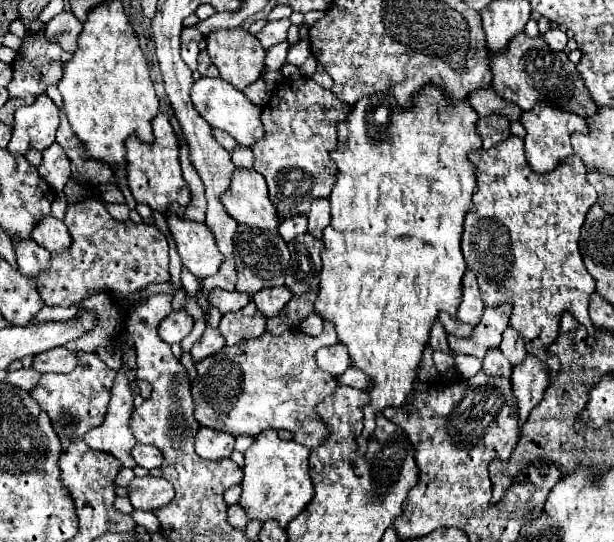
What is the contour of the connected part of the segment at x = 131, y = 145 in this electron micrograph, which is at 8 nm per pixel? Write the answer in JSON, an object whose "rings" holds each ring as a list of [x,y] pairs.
{"rings":[[[158,113],[152,119],[154,127],[154,143],[146,145],[136,139],[136,135],[126,139],[126,179],[128,187],[136,199],[136,203],[146,203],[150,209],[160,211],[160,197],[170,201],[176,201],[178,205],[186,207],[190,203],[190,191],[188,185],[182,177],[180,171],[180,161],[178,161],[178,139],[172,131],[170,121],[166,119],[164,113]]]}

